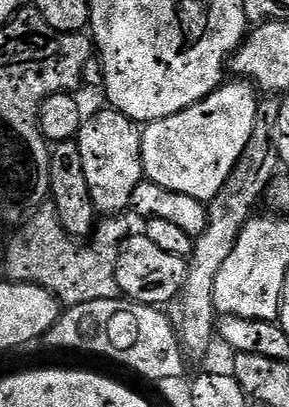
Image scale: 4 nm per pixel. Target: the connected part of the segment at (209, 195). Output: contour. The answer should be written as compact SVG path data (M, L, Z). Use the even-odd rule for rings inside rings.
M238 80L235 86L220 86L204 100L193 102L184 112L176 112L176 116L149 123L142 130L143 175L160 184L160 188L168 188L168 192L184 192L184 196L210 203L220 188L224 188L228 176L232 176L232 168L236 168L244 148L248 148L248 140L252 140L252 132L260 121L258 97L259 91L249 81Z

